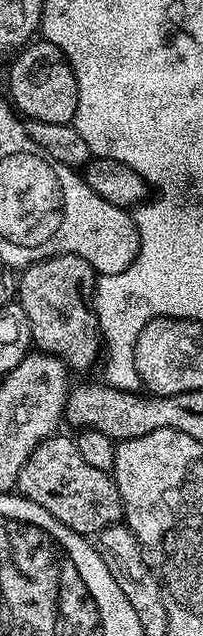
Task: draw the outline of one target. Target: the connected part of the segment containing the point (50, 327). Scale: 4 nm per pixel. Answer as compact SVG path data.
M62 255L27 266L16 283L16 299L28 317L33 344L41 352L61 358L76 373L88 370L102 353L99 321L93 308L97 278L86 259Z

